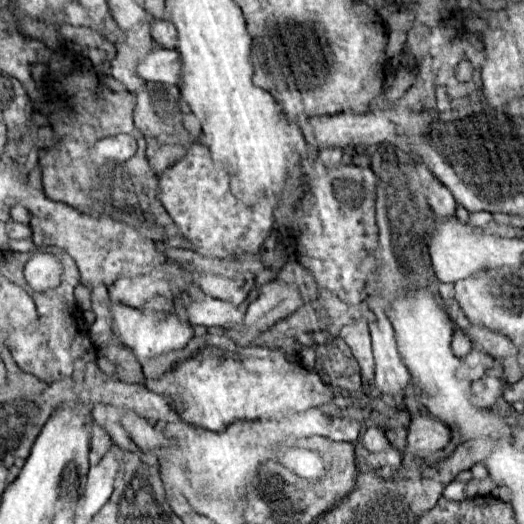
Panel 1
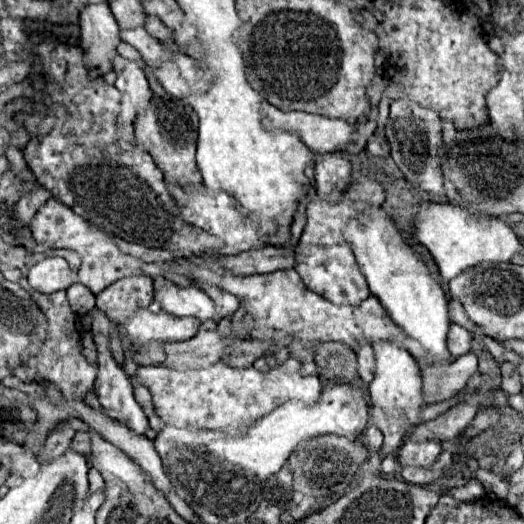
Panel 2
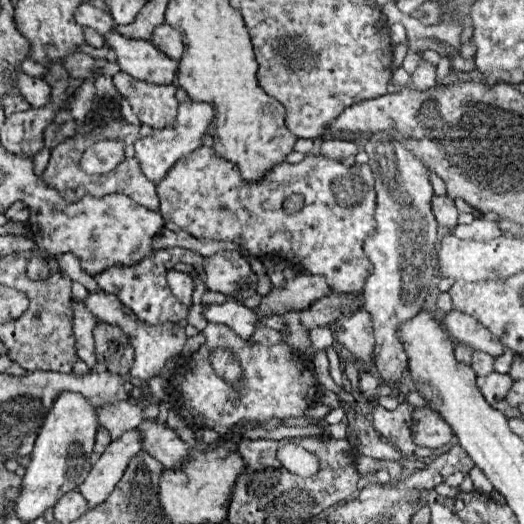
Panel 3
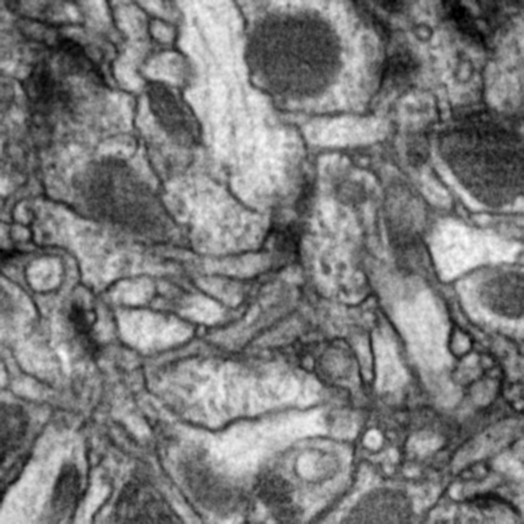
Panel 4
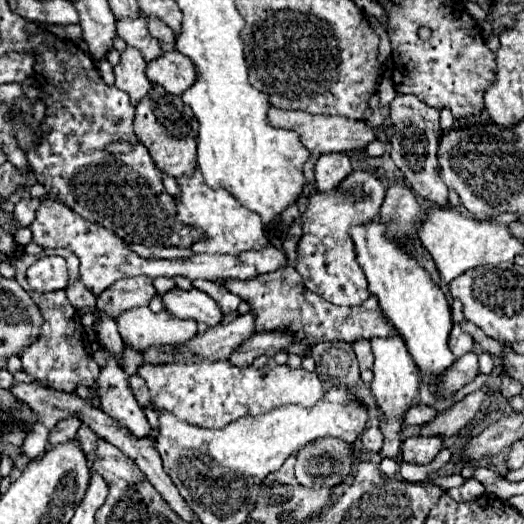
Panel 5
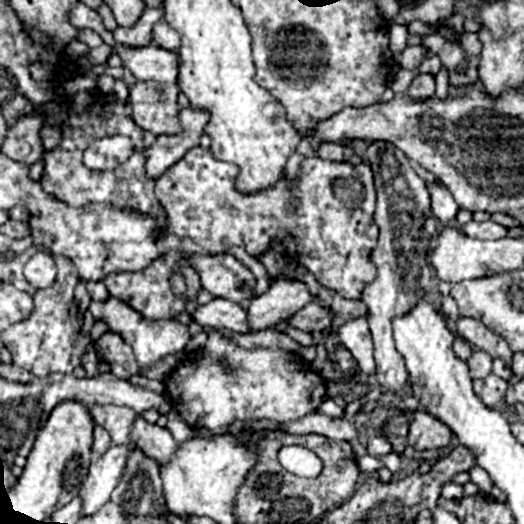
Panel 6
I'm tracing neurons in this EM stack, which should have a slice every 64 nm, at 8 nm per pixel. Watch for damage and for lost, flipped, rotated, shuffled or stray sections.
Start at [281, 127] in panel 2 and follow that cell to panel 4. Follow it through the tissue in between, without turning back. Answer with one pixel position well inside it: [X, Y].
[343, 131]

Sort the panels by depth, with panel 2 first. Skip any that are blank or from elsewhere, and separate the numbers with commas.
2, 5, 4, 1, 6, 3

